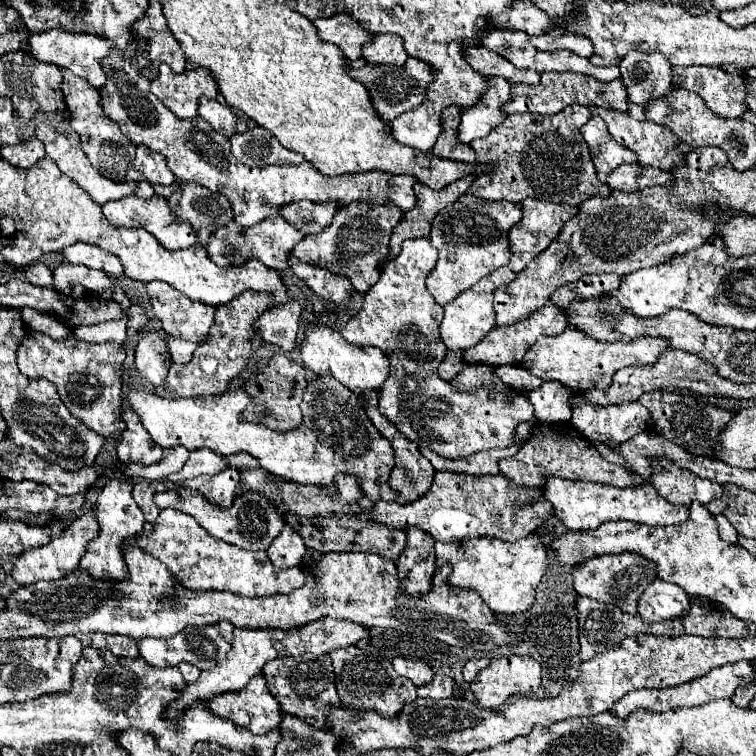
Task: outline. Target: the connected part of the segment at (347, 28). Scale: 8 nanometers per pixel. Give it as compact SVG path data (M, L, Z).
M338 13L326 19L314 19L322 41L334 43L346 59L356 61L362 57L362 45L372 39L372 33L362 29L356 19L346 13Z

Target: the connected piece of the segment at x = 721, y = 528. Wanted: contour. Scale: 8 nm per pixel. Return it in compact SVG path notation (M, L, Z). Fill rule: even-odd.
M716 515L716 525L718 525L718 533L720 533L720 539L722 539L722 541L726 541L726 543L730 543L730 545L738 545L738 533L736 533L736 529L728 523L728 519Z

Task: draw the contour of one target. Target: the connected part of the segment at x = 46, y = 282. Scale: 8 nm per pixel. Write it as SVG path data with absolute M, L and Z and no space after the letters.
M34 263L32 267L28 267L26 279L34 285L40 285L40 287L52 287L52 271L42 263Z

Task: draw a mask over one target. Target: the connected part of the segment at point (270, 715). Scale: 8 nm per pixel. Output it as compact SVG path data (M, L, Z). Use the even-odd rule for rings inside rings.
M256 675L240 693L218 693L208 701L208 707L236 725L248 727L254 735L262 735L280 725L280 705L268 693L264 675Z

